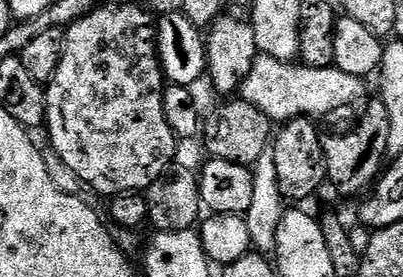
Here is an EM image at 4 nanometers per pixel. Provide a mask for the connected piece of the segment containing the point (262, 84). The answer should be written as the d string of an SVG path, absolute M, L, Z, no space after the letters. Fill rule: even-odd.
M259 54L242 84L240 98L254 105L274 124L290 122L293 118L321 120L333 110L342 110L353 102L361 103L367 97L366 85L363 79L348 76L348 72L340 72L334 66L308 68L294 62L281 62L267 54Z

